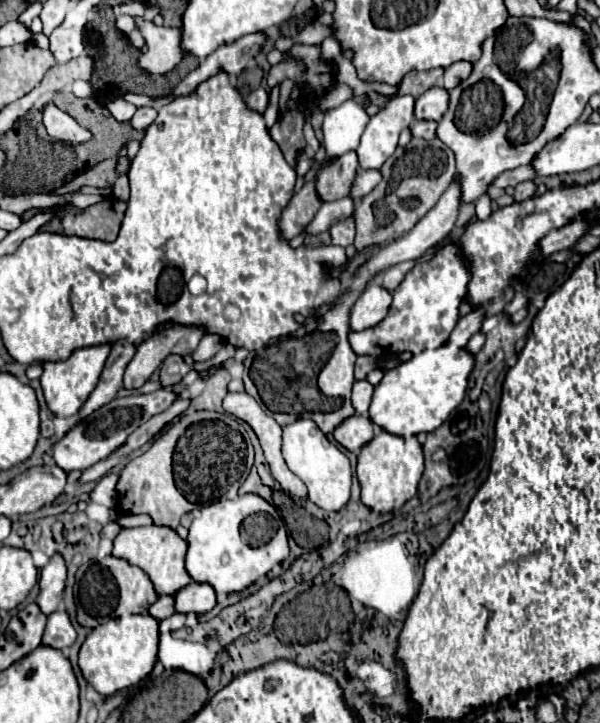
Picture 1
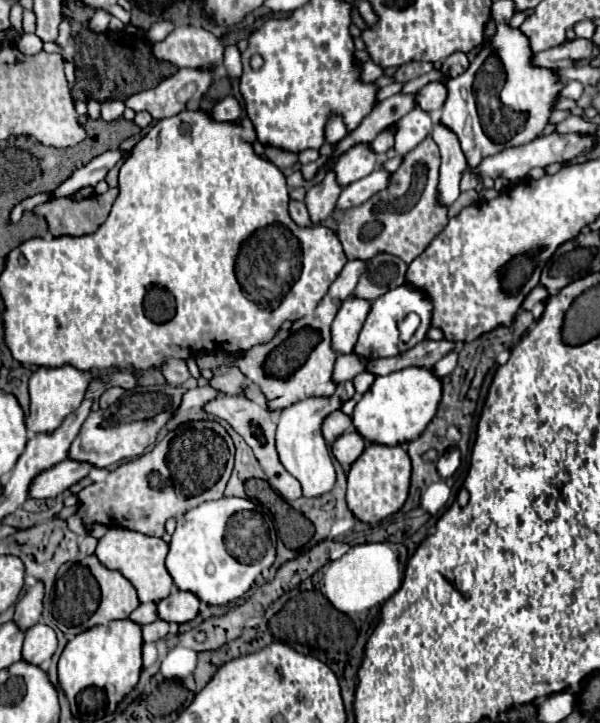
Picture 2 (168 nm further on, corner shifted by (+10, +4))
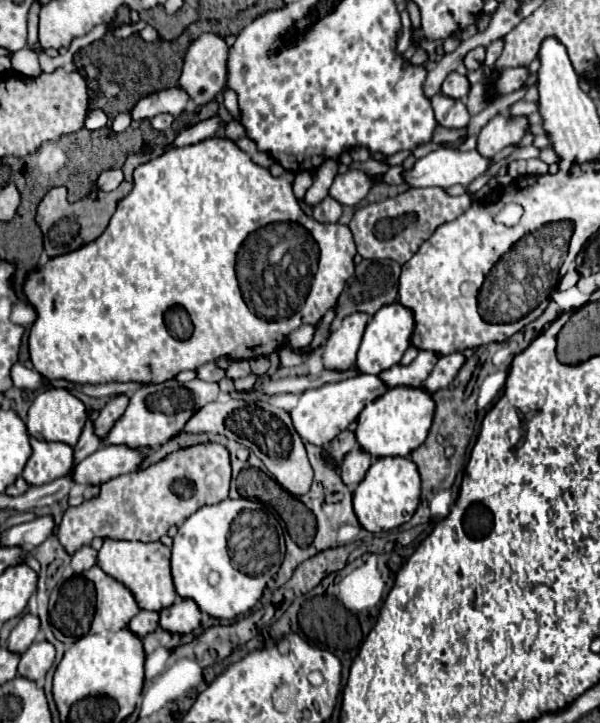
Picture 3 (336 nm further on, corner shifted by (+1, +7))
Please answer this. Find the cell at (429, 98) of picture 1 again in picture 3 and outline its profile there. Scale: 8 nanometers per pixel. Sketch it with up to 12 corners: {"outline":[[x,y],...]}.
{"outline":[[450,73],[442,85],[442,93],[462,99],[470,91],[464,73]]}

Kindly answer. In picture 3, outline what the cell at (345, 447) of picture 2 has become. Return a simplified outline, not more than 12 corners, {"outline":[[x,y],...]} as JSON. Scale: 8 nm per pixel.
{"outline":[[360,447],[342,461],[342,481],[354,489],[372,465]]}

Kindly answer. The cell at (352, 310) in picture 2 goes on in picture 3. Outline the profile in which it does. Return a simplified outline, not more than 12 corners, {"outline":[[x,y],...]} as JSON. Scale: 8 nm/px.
{"outline":[[368,315],[334,327],[322,355],[326,369],[354,367]]}

